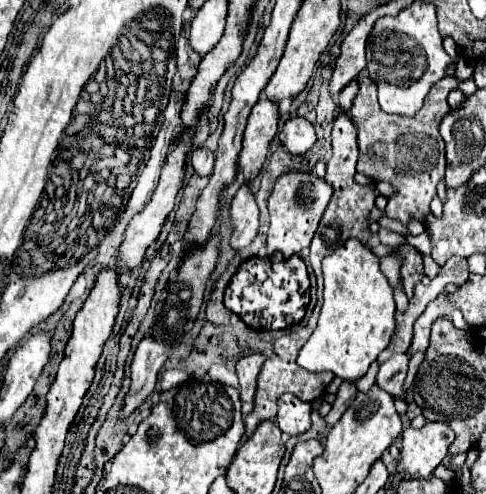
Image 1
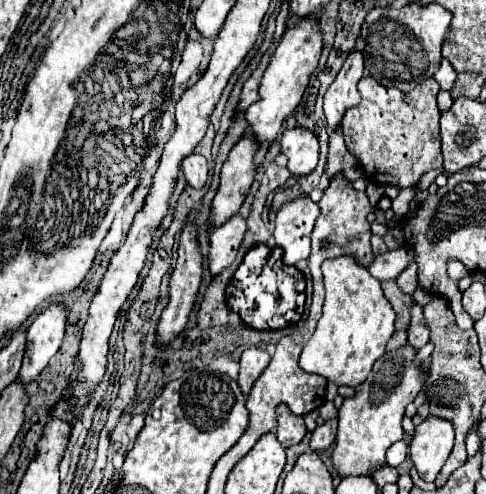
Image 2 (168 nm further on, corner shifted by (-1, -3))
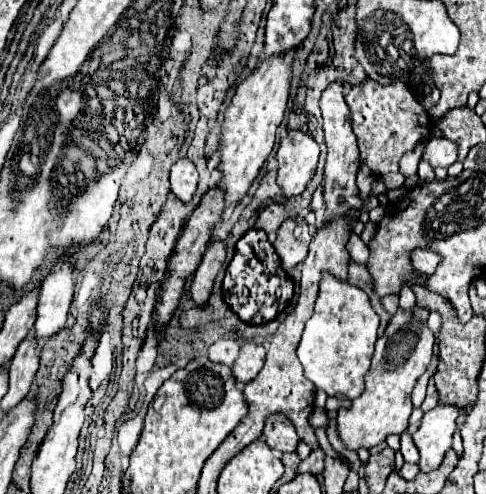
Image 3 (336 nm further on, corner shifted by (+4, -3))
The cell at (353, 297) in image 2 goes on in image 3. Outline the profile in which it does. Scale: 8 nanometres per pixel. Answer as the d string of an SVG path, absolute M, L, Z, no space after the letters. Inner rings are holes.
M326 272L322 276L314 314L306 322L298 344L298 360L304 366L304 376L328 396L340 394L348 400L360 396L364 392L364 374L368 372L374 354L378 324L380 318L372 310L366 292L348 282L340 282Z

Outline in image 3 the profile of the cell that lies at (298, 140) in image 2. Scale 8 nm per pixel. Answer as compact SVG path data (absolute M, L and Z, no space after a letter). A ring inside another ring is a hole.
M290 130L278 146L278 186L286 198L298 196L306 190L314 176L320 156L320 146L316 140L300 130Z

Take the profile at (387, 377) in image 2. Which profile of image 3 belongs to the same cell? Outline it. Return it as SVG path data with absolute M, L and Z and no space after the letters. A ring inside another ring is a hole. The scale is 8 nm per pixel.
M414 306L410 312L398 308L390 318L386 332L376 342L376 352L372 356L372 366L366 372L366 390L360 398L352 402L352 408L338 410L338 434L346 448L372 448L386 440L388 434L402 434L408 426L412 414L412 388L418 376L428 368L432 360L434 334L428 324L428 310Z

